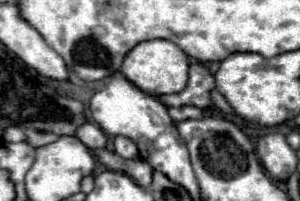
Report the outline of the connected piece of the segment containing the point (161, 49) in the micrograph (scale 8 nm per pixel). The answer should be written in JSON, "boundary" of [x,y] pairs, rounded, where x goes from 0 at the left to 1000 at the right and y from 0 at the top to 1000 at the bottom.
{"boundary":[[[507,194],[460,214],[413,294],[400,343],[427,403],[440,403],[460,443],[500,473],[540,473],[540,463],[600,463],[620,433],[627,403],[627,274],[593,244],[573,204],[553,194]]]}

